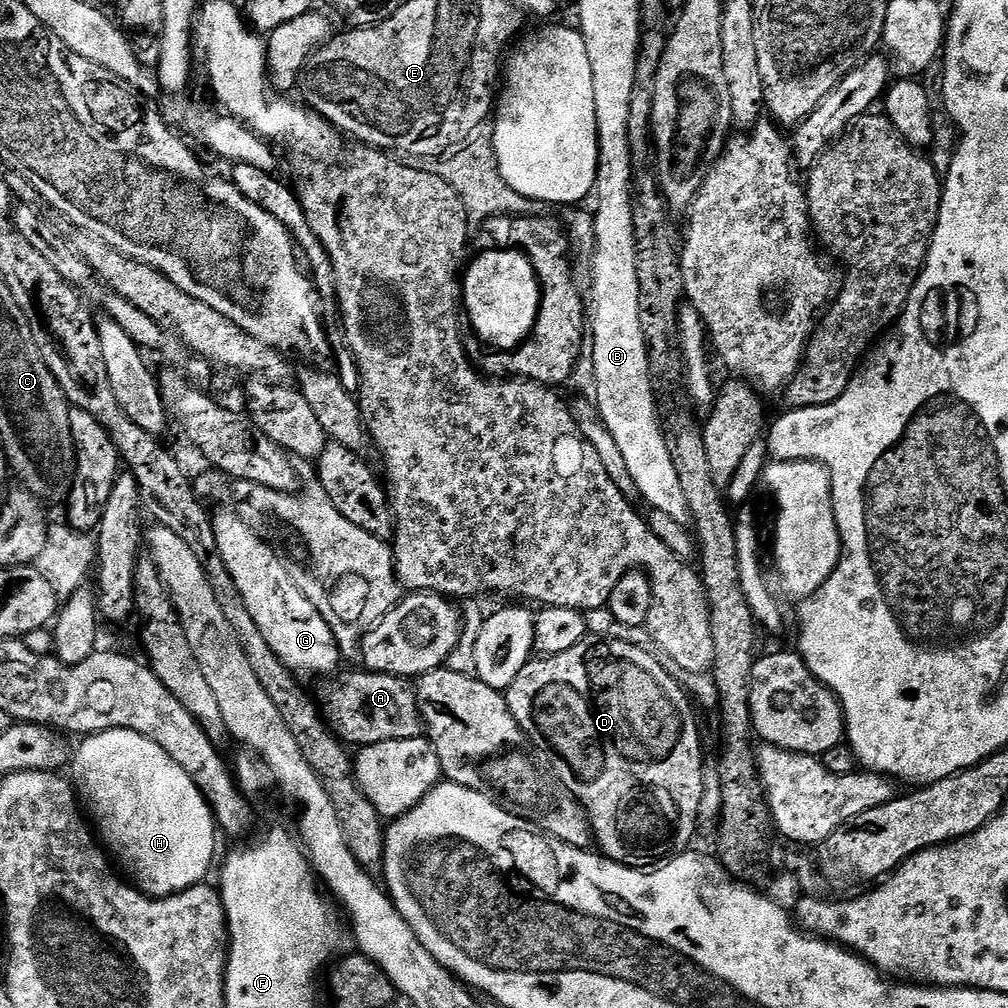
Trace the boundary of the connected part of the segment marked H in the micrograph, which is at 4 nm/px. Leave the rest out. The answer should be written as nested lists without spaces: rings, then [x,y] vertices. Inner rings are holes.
[[[129,728],[93,732],[81,740],[84,741],[80,749],[77,752],[75,749],[70,760],[71,783],[79,799],[88,800],[88,808],[96,819],[95,831],[103,847],[111,853],[121,869],[124,867],[132,875],[131,883],[147,896],[155,897],[173,896],[201,883],[207,877],[204,875],[211,870],[212,859],[216,856],[218,829],[212,809],[186,770],[182,770],[182,766],[178,766],[178,762],[174,762],[174,758],[170,758],[170,754],[166,754],[158,742]]]

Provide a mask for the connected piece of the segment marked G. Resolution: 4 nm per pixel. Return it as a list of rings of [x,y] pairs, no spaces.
[[[236,512],[215,513],[212,525],[218,552],[222,554],[222,560],[226,562],[242,600],[246,602],[246,610],[250,610],[250,616],[254,618],[258,630],[262,630],[262,638],[266,638],[270,650],[274,650],[284,665],[297,674],[309,672],[319,677],[335,673],[342,664],[335,636],[307,591],[302,586],[300,589],[291,570],[280,561],[279,554]]]

